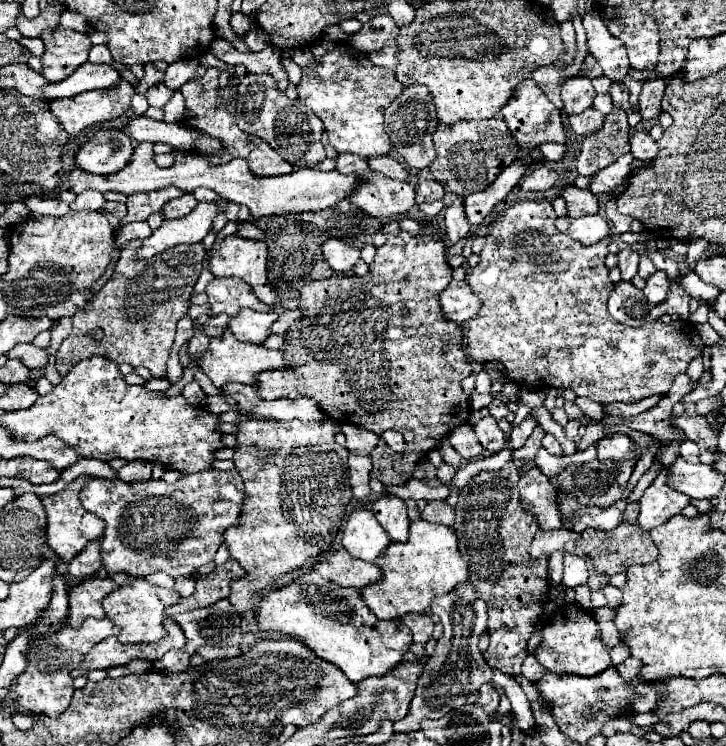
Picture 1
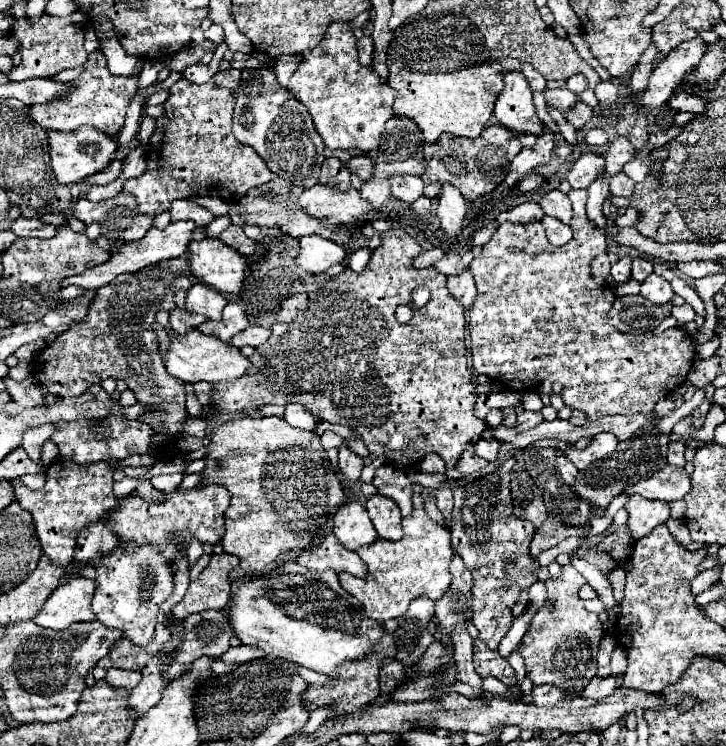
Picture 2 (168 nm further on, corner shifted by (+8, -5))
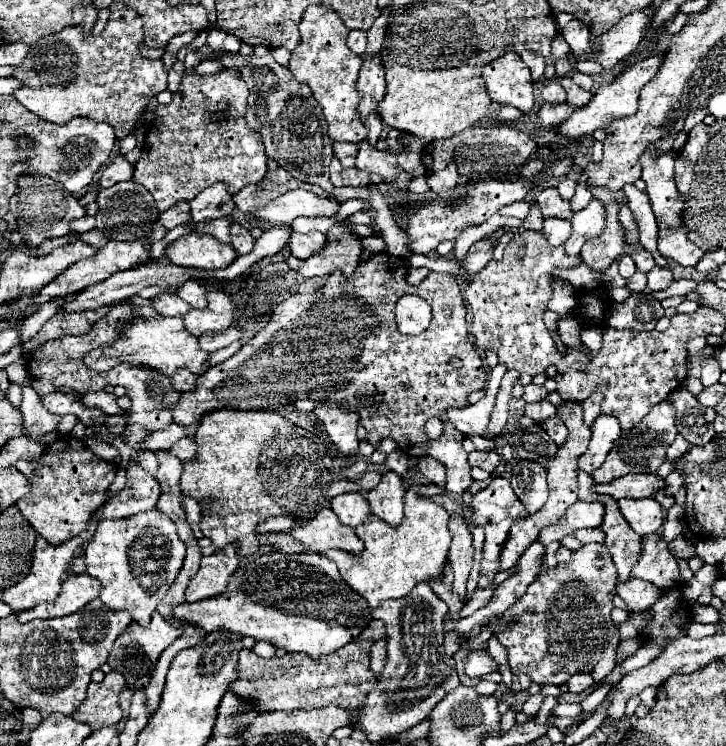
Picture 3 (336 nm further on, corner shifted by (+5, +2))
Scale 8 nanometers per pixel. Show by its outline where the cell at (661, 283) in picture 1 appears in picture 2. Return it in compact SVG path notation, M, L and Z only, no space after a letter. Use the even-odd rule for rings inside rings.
M651 273L651 275L641 283L641 295L643 295L645 299L661 305L661 303L669 303L669 301L671 301L673 289L671 289L671 285L669 285L663 277Z

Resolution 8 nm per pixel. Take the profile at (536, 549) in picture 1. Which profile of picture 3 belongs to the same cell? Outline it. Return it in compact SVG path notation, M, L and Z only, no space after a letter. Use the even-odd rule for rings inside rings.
M574 502L566 510L566 514L558 520L558 524L548 526L540 532L540 542L550 544L550 542L560 542L564 536L574 534L580 528L598 528L604 518L604 504L602 502Z

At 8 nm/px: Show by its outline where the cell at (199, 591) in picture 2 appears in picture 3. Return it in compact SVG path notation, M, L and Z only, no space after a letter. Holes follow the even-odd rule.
M224 546L216 550L212 556L202 558L200 570L190 578L186 588L186 602L196 602L204 598L218 596L226 590L230 576L238 568L240 556L236 554L236 546Z

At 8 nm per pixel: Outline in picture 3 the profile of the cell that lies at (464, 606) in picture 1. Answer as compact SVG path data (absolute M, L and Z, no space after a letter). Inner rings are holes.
M452 516L448 528L452 532L448 560L454 570L454 592L462 598L466 594L466 580L472 568L472 534L462 516Z

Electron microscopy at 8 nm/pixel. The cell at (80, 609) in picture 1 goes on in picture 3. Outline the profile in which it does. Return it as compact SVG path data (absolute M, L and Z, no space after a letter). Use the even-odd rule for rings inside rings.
M70 574L62 582L62 590L60 590L58 600L38 604L38 606L34 606L34 610L22 610L22 614L18 614L18 618L22 624L26 624L34 618L68 616L68 614L80 610L90 600L98 598L98 594L100 594L100 586L98 586L96 578L90 578L88 574Z

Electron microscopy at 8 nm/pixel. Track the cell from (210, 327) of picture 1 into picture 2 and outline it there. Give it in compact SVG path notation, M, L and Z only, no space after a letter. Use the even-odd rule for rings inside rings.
M175 309L175 313L171 311L171 327L177 333L187 333L187 329L201 325L203 321L205 321L203 315L191 315L191 313L185 313L181 309Z

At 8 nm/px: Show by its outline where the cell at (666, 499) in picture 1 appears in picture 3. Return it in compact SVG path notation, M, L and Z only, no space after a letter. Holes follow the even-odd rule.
M642 498L642 500L618 500L618 508L630 528L640 534L656 534L664 522L664 508L654 498Z

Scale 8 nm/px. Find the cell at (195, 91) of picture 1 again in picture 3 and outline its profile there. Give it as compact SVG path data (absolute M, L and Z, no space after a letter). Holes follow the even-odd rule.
M234 70L208 76L192 72L182 78L172 102L156 108L156 118L146 134L142 156L134 164L132 180L154 196L158 212L178 202L194 200L214 182L224 182L234 194L242 186L264 178L266 154L262 138L246 126L246 98L248 88Z

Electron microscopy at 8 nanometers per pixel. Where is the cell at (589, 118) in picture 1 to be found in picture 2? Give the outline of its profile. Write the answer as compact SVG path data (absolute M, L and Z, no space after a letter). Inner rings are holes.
M579 101L571 111L565 113L565 119L575 127L575 131L585 129L589 125L591 117L593 117L593 109L589 105L585 105L583 101Z

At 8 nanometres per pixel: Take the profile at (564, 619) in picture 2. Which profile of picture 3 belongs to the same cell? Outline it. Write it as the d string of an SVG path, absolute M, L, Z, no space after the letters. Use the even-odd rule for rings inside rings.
M584 544L572 554L570 562L542 572L506 614L466 640L470 650L464 662L466 676L482 678L484 674L500 670L500 664L488 654L488 640L494 634L506 648L508 666L514 676L528 674L532 682L562 686L574 674L592 672L614 630L610 612L614 608L612 598L616 594L616 582L614 562L606 546Z

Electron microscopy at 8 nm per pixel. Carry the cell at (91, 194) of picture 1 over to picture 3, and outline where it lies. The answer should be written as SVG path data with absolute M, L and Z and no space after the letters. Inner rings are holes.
M132 180L130 182L118 182L110 188L100 190L98 204L100 204L100 210L96 214L96 228L102 230L102 234L108 240L128 240L128 242L140 240L152 230L154 220L158 220L158 210L154 206L152 194Z

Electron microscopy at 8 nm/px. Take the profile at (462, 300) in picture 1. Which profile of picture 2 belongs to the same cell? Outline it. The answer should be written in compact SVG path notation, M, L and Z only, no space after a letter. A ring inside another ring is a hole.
M463 271L461 275L455 275L455 277L447 277L447 289L451 297L455 297L463 305L463 309L471 309L477 297L477 289L469 271Z

